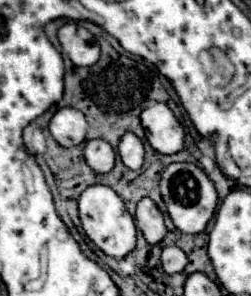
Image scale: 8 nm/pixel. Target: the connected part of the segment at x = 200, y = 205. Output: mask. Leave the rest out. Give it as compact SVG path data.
M172 163L164 169L160 179L160 191L164 205L168 209L168 215L172 217L176 229L182 233L200 233L204 231L206 223L212 219L216 209L216 189L214 183L208 179L208 175L196 167L194 163Z

